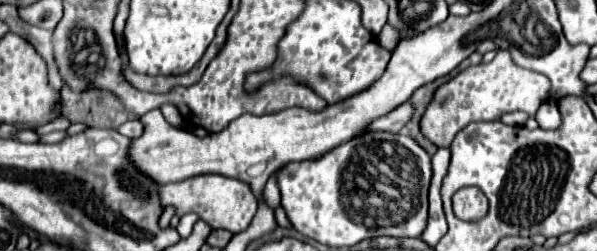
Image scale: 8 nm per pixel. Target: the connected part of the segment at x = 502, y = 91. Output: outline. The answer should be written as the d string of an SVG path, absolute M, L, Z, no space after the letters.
M498 50L492 62L468 66L434 90L432 100L420 118L420 130L436 148L448 148L454 136L470 122L496 122L502 114L514 110L524 110L534 116L540 104L548 98L548 92L550 80L546 76L514 66L510 54L506 50Z

